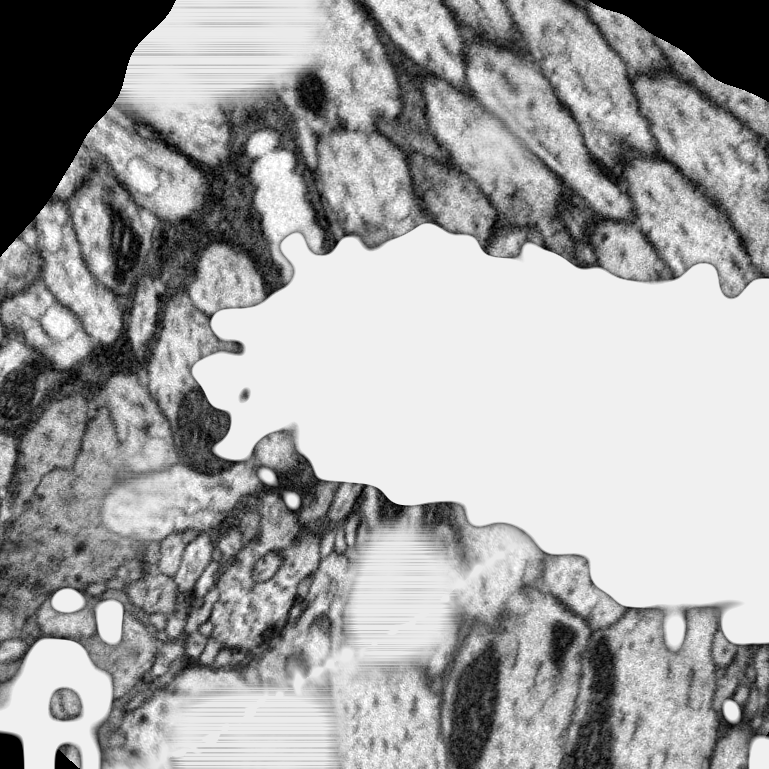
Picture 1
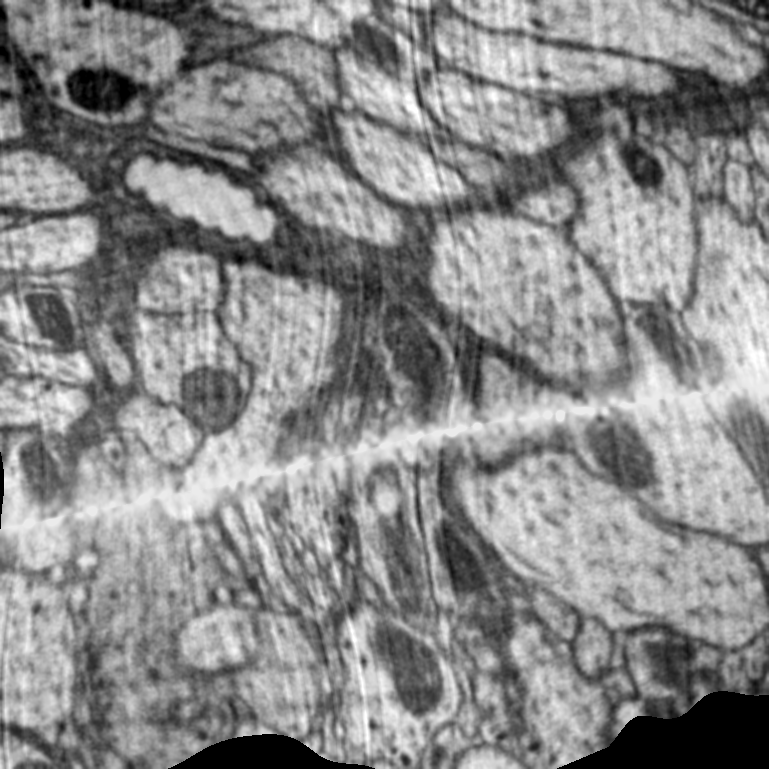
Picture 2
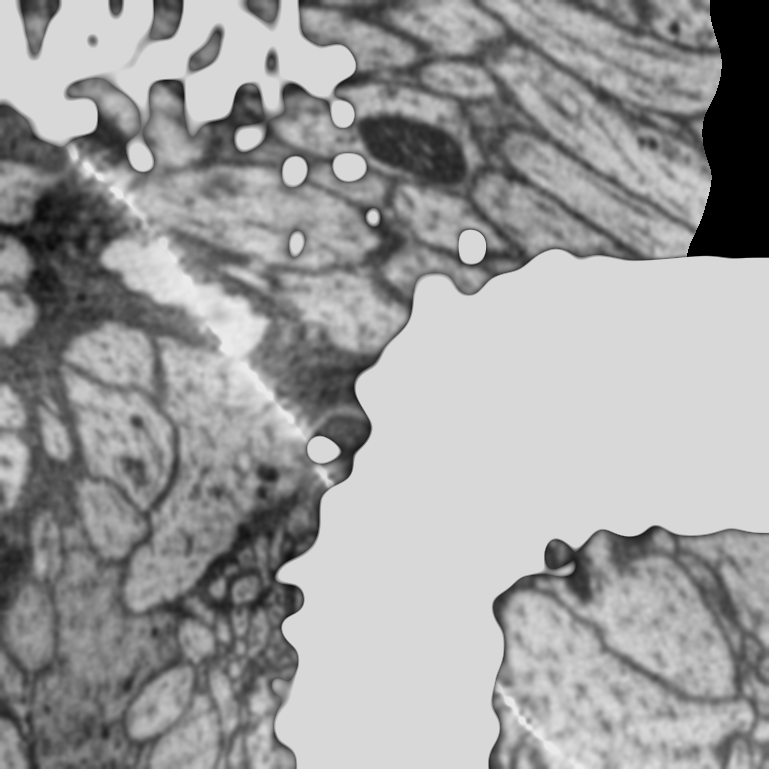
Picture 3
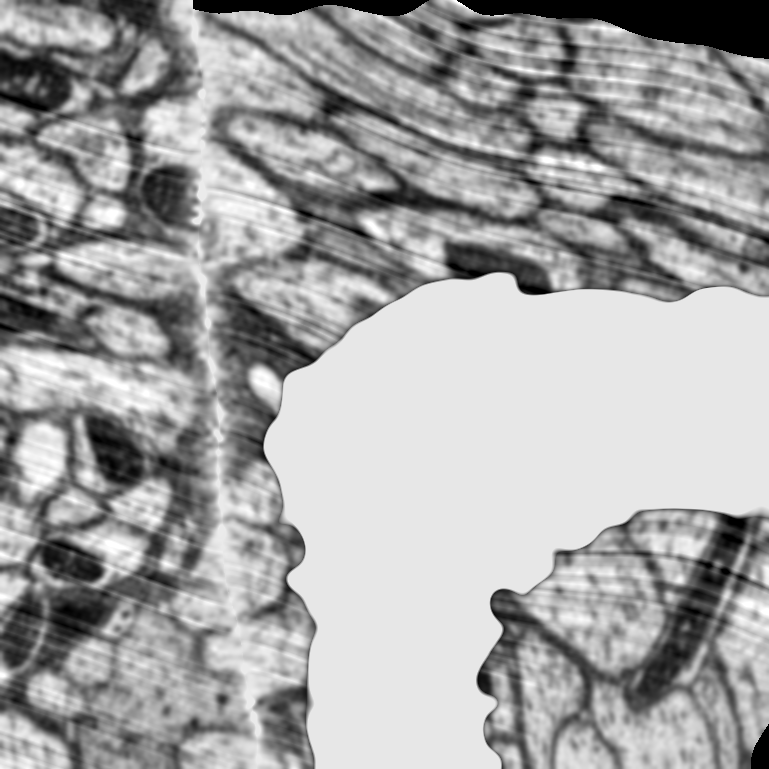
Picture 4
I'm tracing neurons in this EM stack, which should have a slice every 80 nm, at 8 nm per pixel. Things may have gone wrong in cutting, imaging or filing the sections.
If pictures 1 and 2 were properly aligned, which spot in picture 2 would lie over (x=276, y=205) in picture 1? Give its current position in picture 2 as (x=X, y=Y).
(x=147, y=181)

